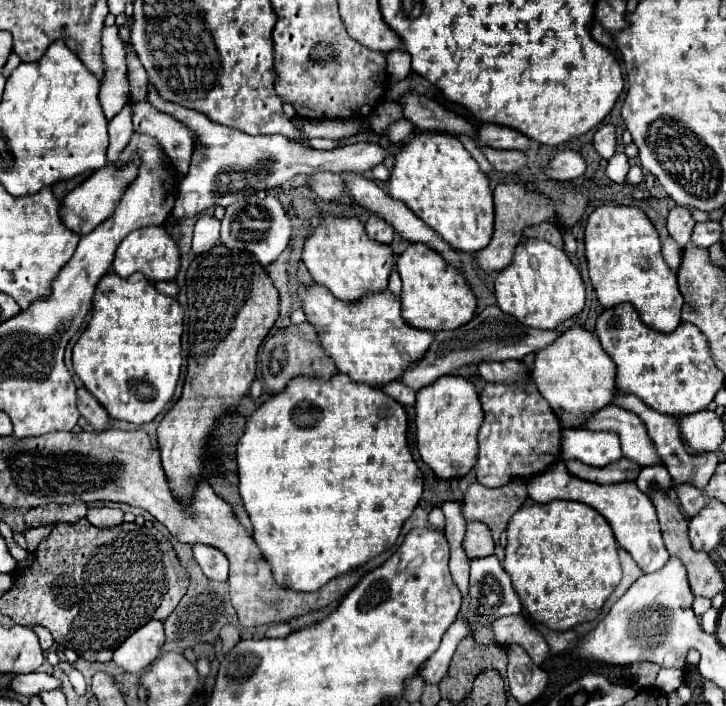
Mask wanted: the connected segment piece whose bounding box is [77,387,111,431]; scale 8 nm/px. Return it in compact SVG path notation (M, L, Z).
M85 387L77 389L77 399L79 399L79 413L87 419L87 423L93 427L93 431L111 429L111 425L109 425L111 417L103 409L103 405L99 405L97 399Z

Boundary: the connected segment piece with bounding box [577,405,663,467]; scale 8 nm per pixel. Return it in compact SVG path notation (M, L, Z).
M607 405L593 415L589 415L579 429L589 429L589 431L611 431L617 433L621 439L621 449L623 455L641 467L649 465L663 465L663 459L659 457L645 423L631 411L625 411L617 405Z

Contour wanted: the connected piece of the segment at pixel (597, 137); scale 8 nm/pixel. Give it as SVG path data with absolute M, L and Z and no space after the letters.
M601 125L593 135L593 147L603 159L611 159L615 155L615 125Z

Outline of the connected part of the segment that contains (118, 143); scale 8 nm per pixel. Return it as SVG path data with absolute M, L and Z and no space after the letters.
M125 103L125 107L109 121L109 149L107 149L107 161L113 163L123 153L123 149L129 145L133 137L133 105Z

